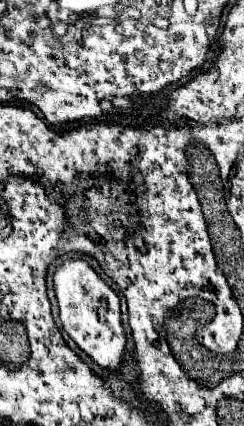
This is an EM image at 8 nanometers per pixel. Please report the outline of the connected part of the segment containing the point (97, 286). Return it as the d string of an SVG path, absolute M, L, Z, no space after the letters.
M66 259L54 271L54 291L56 291L60 321L64 331L100 367L118 369L122 363L122 353L126 345L126 335L120 323L118 293L84 259Z

